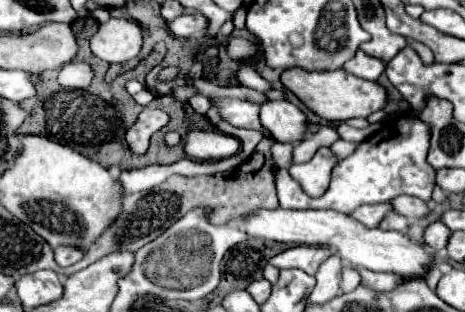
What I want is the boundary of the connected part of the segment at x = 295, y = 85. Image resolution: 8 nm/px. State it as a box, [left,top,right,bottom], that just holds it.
[281,67,385,121]

